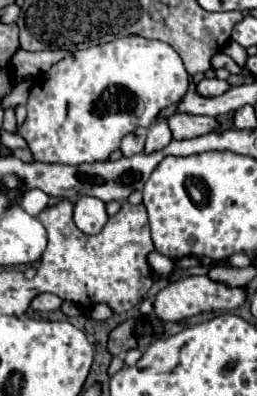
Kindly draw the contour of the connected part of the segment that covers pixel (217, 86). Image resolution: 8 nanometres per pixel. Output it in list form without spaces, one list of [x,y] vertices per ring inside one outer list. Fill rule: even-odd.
[[[203,79],[201,83],[197,83],[197,93],[201,97],[219,97],[221,93],[225,93],[229,89],[229,83],[223,79]]]

